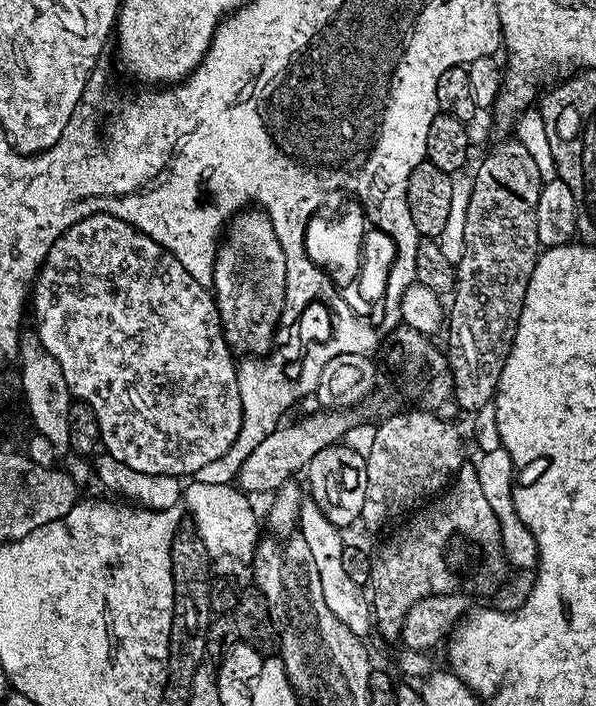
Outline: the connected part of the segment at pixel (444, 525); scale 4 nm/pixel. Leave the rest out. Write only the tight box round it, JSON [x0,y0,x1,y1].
[370,466,500,641]

